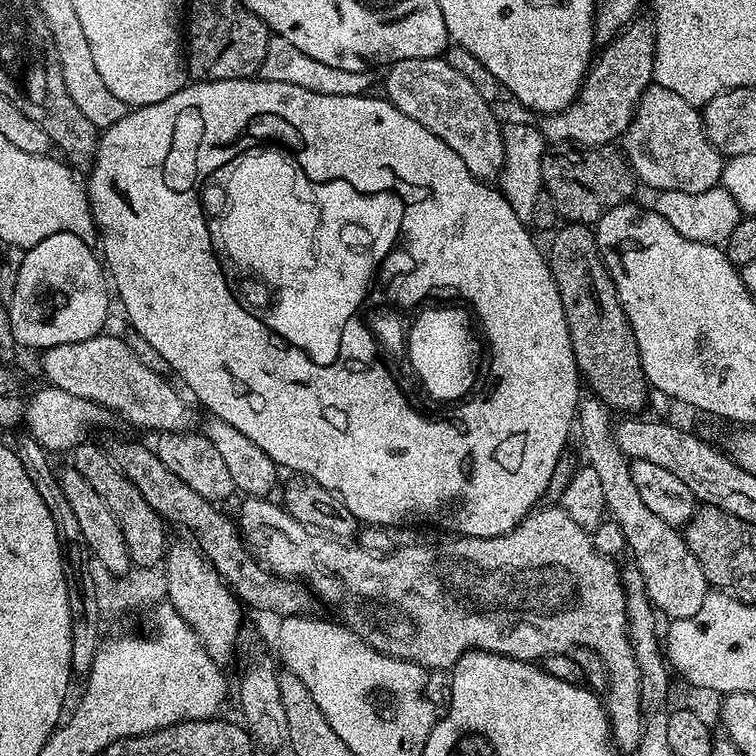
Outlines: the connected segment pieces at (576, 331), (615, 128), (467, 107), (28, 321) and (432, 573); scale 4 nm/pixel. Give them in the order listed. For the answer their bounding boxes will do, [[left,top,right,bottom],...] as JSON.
[[546,222,650,413],[539,15,656,148],[383,58,504,182],[6,232,110,350],[238,498,644,753]]

